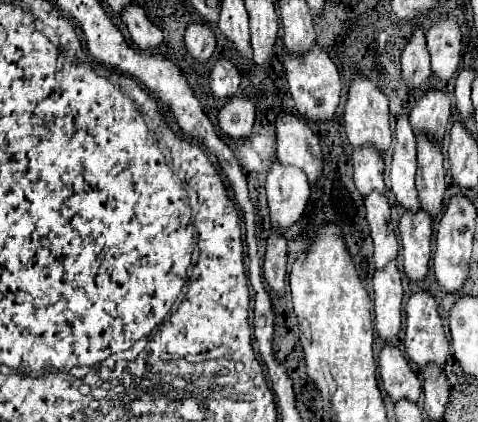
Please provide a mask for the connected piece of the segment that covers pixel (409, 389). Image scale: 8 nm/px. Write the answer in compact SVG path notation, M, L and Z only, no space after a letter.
M386 345L380 353L380 377L382 377L382 387L390 395L390 399L396 403L400 399L408 399L416 403L422 393L422 383L408 365L408 361L402 357L398 347Z

